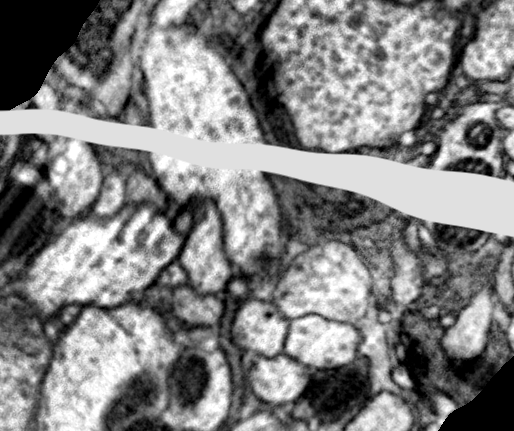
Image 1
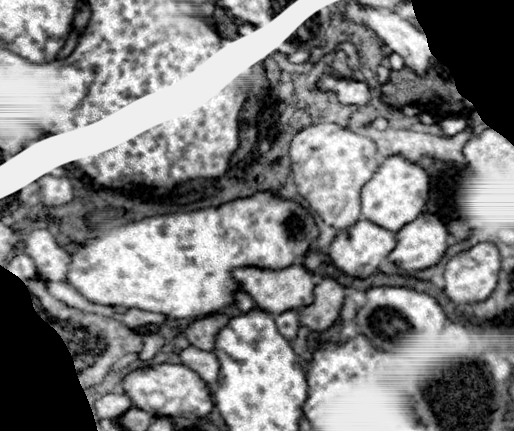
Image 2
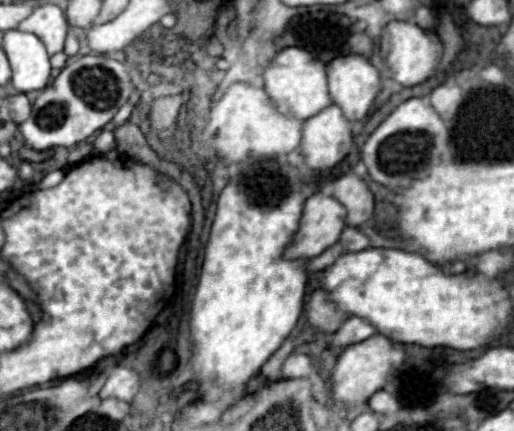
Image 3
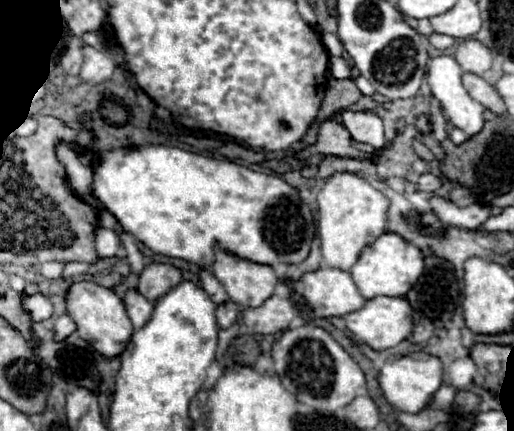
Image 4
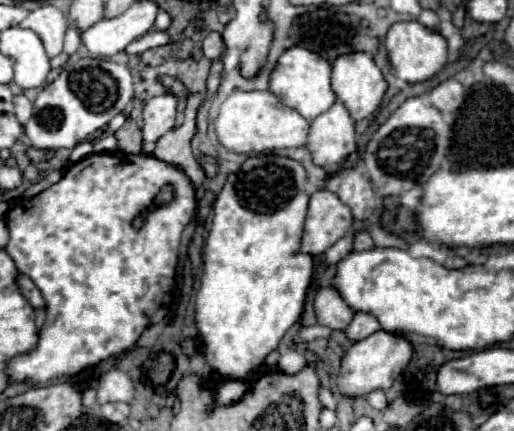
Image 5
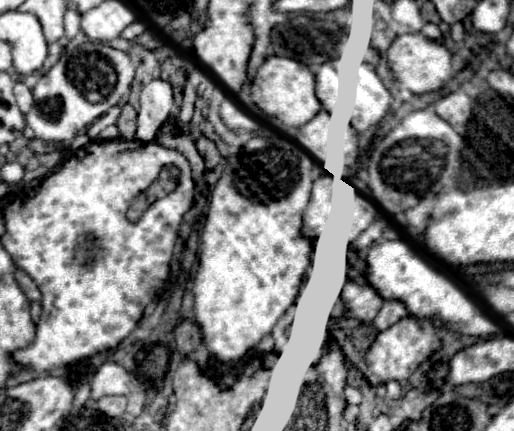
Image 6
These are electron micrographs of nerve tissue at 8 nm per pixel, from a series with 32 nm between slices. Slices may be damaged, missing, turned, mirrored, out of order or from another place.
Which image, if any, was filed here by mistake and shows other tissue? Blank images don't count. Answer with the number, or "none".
none

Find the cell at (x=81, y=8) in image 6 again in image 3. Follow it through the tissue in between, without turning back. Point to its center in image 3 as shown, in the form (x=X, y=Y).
(x=83, y=9)

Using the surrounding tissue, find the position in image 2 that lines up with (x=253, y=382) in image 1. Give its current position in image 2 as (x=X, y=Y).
(x=411, y=265)

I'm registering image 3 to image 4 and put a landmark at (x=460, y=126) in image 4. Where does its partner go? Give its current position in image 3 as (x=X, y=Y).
(x=155, y=19)

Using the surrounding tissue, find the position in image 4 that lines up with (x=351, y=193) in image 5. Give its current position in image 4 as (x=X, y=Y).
(x=273, y=311)

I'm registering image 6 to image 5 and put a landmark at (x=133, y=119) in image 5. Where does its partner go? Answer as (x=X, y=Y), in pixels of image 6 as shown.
(x=132, y=105)

